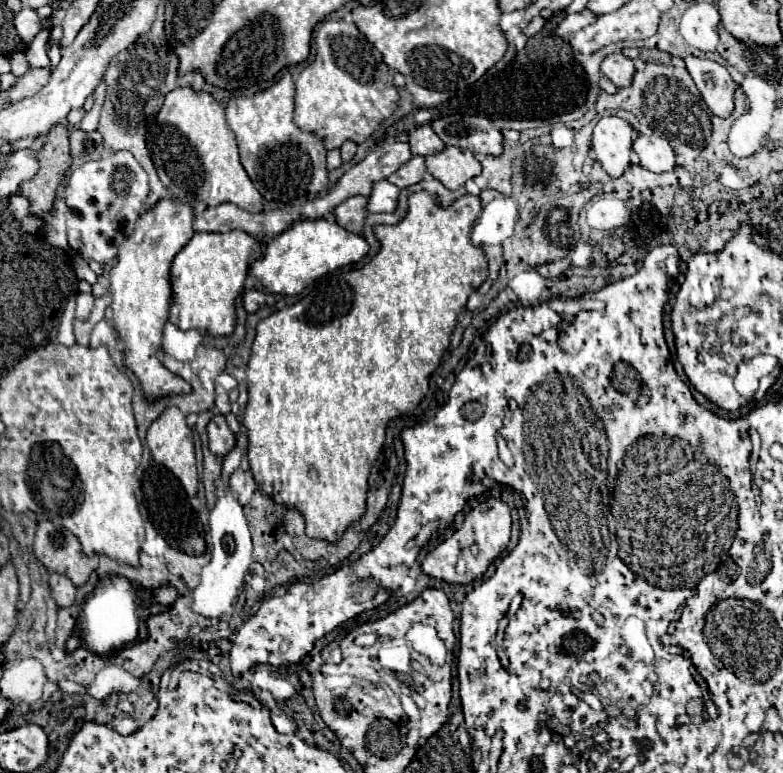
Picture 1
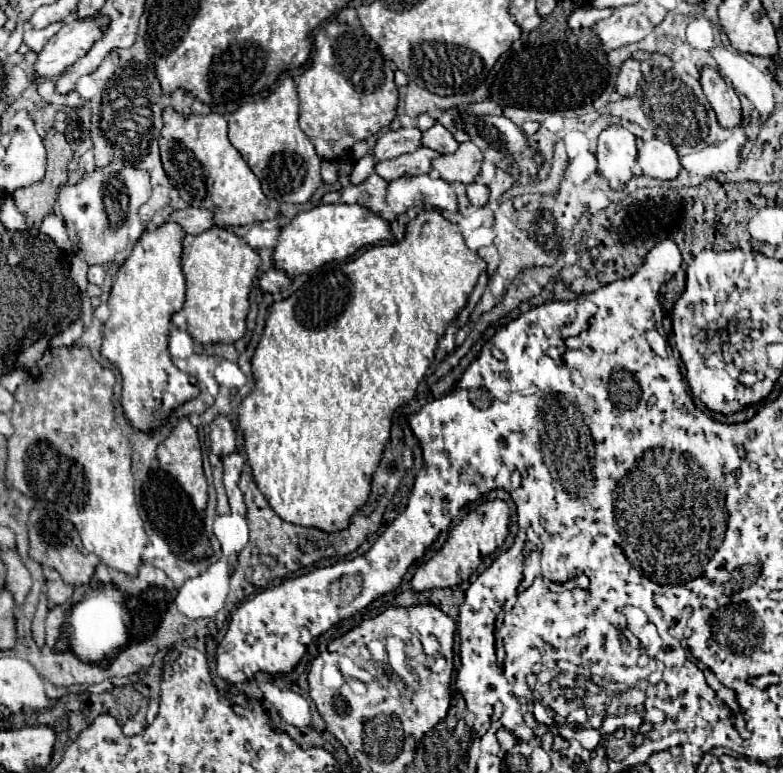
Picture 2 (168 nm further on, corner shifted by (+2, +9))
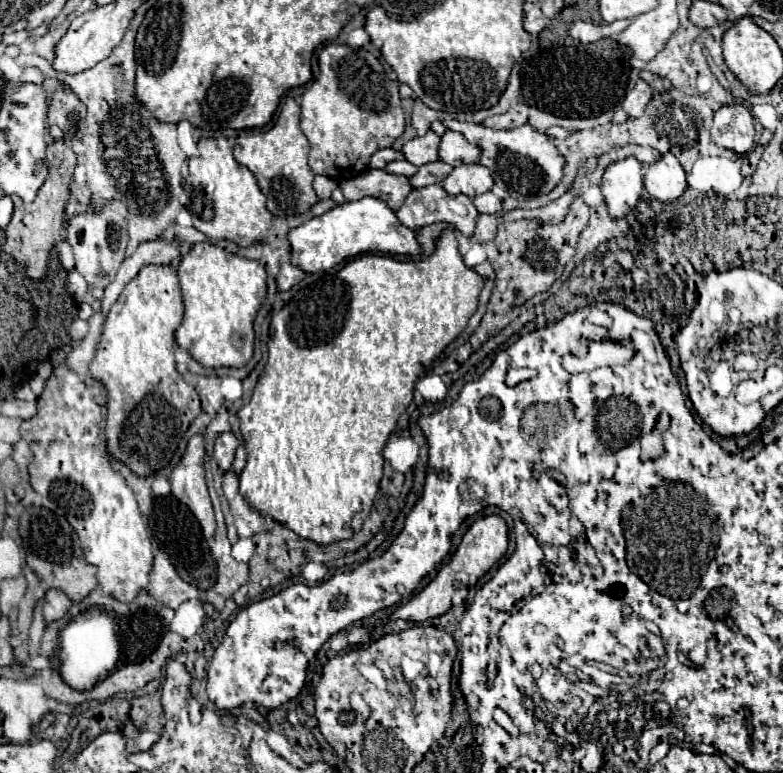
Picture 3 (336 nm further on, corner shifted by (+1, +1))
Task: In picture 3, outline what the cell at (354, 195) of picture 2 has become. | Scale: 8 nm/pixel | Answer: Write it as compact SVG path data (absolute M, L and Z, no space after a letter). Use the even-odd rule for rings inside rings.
M368 169L354 179L340 181L338 187L344 193L346 201L356 201L366 195L372 195L386 201L386 205L394 211L400 209L400 205L412 191L406 175L394 175L384 169Z

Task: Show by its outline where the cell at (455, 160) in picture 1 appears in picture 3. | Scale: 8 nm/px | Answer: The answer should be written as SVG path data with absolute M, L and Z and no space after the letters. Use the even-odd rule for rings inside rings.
M462 165L456 167L444 181L442 187L446 189L448 195L466 195L466 197L476 197L486 191L490 191L494 185L494 179L490 175L488 167L482 165Z

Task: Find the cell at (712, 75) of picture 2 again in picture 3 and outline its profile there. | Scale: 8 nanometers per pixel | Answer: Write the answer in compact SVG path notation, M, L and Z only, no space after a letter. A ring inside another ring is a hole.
M744 105L720 107L714 113L710 137L718 147L746 155L754 149L754 123L750 111Z

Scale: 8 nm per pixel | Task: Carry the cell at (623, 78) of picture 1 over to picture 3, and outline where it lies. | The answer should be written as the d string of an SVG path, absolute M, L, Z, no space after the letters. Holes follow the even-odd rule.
M640 79L636 87L626 95L622 109L628 113L628 117L642 117L650 99L652 99L652 89L648 87L646 81Z

